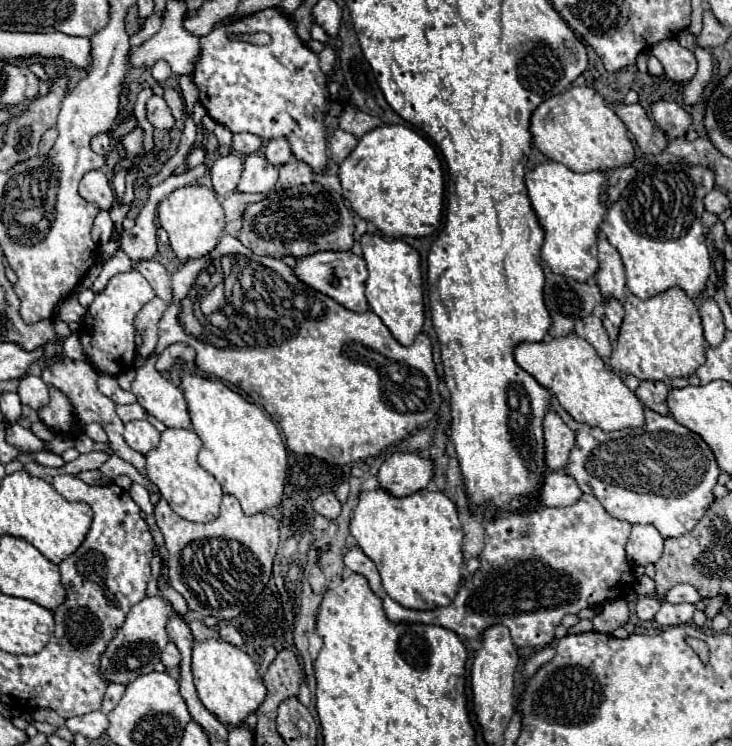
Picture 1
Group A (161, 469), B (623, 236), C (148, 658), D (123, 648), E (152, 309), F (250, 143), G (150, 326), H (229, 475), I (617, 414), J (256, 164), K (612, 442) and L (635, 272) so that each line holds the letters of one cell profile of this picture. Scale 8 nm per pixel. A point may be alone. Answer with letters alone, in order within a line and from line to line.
A
B L
C D
E G
F
H
I
J
K

